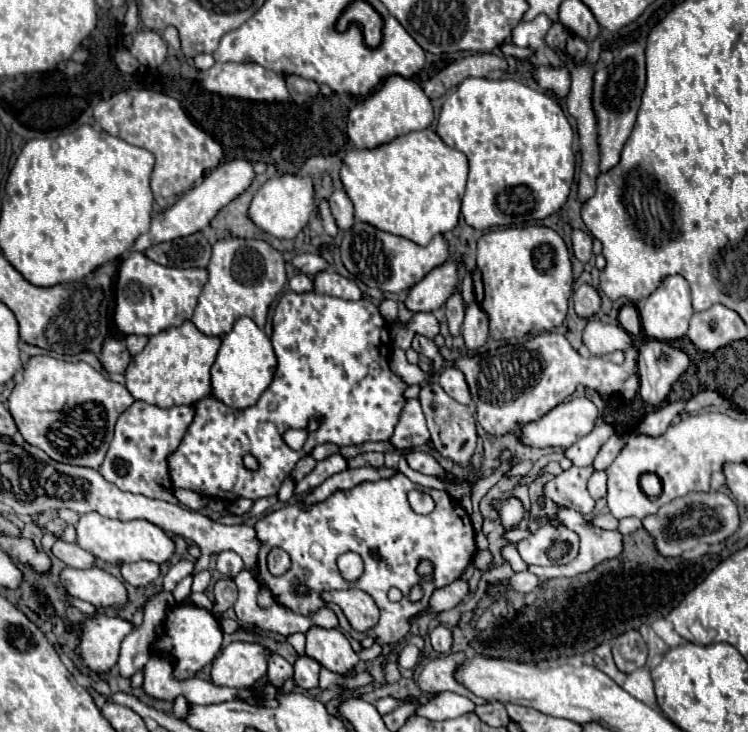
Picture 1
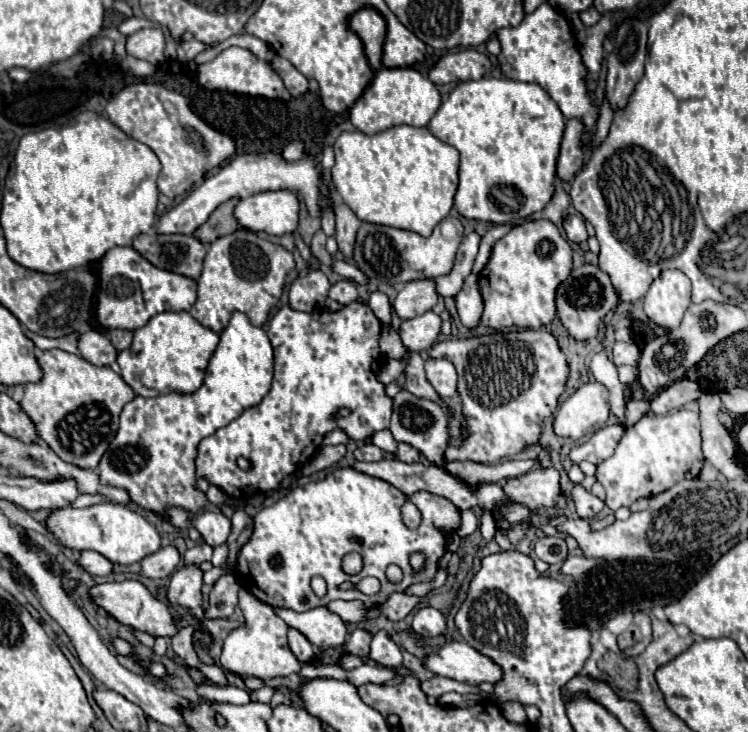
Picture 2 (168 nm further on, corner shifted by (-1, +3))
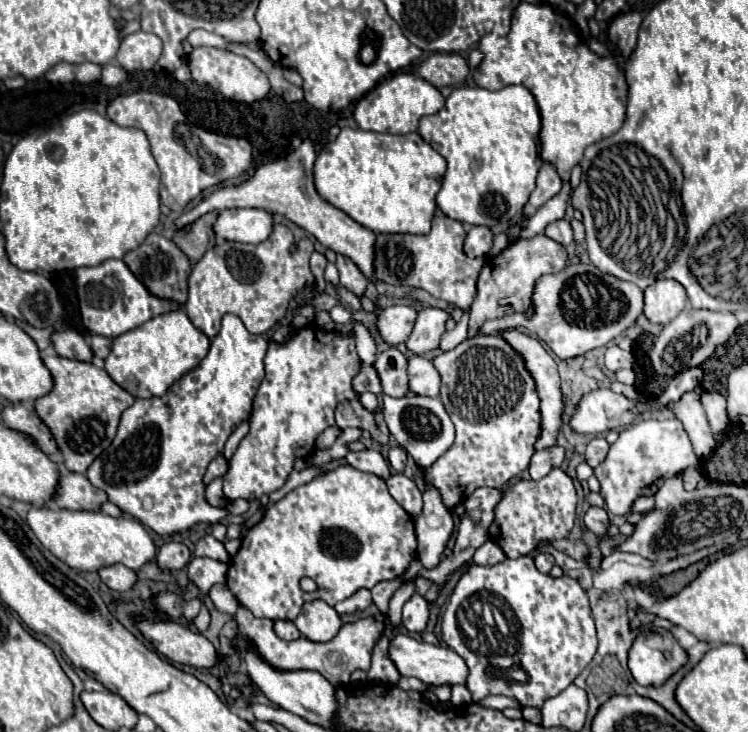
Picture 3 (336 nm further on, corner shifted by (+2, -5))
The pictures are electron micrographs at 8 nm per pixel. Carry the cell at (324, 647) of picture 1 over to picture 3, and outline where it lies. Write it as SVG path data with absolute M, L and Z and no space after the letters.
M323 600L307 602L295 620L301 636L313 642L329 642L341 630L339 614Z

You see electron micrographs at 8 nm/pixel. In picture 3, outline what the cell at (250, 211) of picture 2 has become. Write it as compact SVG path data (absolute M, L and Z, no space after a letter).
M261 208L223 210L213 228L219 238L231 242L261 244L273 232L273 214Z

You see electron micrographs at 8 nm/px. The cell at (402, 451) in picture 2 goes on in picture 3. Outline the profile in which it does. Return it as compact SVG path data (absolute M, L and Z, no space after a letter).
M391 446L387 460L389 460L389 464L393 466L395 472L403 472L405 462L407 462L407 454L405 454L403 448L399 448L399 446Z

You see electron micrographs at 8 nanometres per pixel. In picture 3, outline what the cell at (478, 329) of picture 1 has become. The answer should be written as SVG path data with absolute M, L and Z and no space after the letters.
M437 212L433 228L425 236L413 234L377 234L375 240L375 280L391 286L423 288L431 296L449 302L459 310L469 310L477 294L477 276L485 264L483 258L471 260L463 254L465 230L457 220Z

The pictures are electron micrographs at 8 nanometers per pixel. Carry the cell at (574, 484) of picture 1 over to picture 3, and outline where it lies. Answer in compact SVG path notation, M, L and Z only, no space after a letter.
M591 506L591 508L585 512L583 522L585 522L585 526L587 526L591 532L595 532L597 536L605 536L607 526L609 526L607 512L605 512L603 508L595 508L595 506Z

